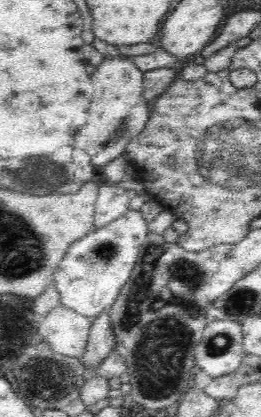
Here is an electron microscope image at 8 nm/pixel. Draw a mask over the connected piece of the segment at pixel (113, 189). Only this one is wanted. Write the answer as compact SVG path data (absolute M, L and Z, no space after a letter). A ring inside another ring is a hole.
M103 185L97 195L94 228L109 226L115 219L120 219L127 214L130 205L130 199L125 190L113 185Z

